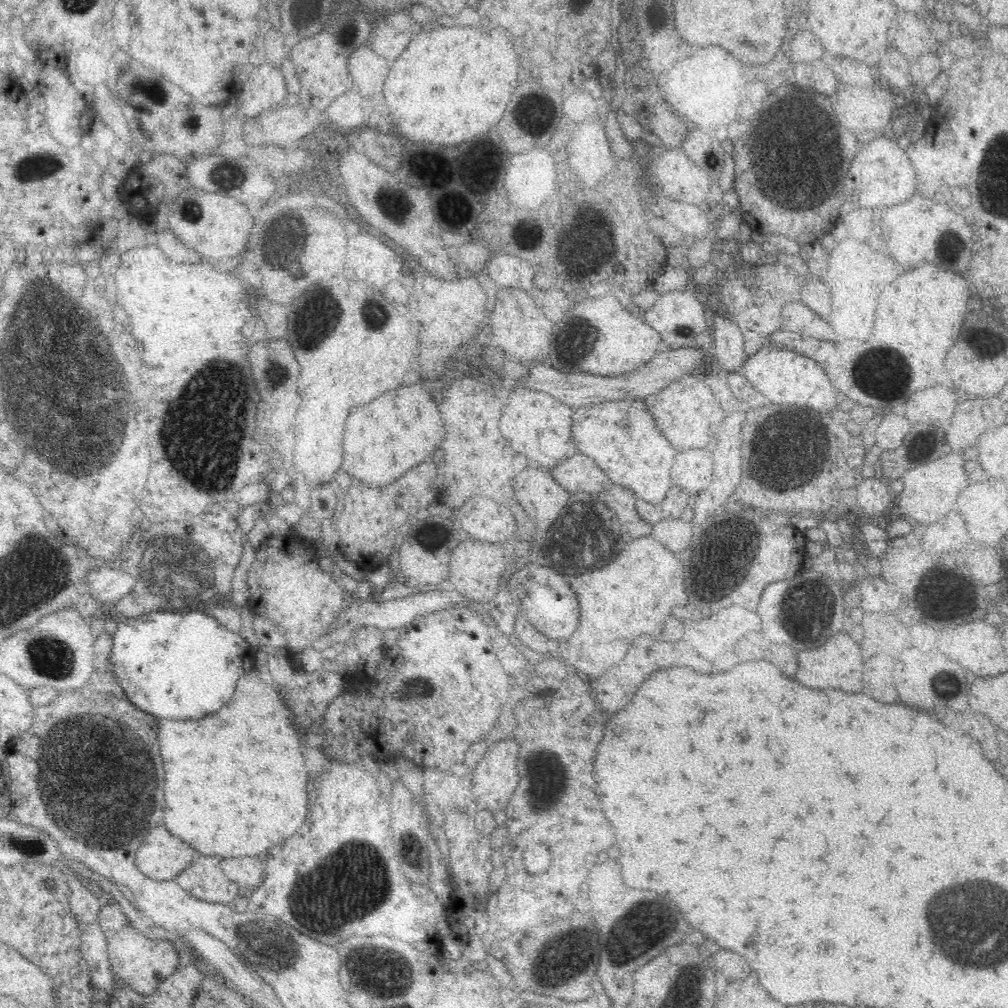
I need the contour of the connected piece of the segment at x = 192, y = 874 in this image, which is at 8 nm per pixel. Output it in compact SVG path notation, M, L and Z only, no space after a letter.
M202 854L174 880L197 899L227 905L242 901L247 882L240 875L228 872L221 858Z

